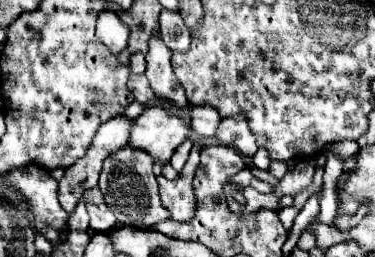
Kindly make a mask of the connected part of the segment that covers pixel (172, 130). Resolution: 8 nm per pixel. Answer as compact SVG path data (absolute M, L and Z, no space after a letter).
M160 104L148 106L136 120L128 144L134 148L144 148L154 160L168 164L174 150L188 140L192 126L188 120L178 116L174 108L164 108Z

